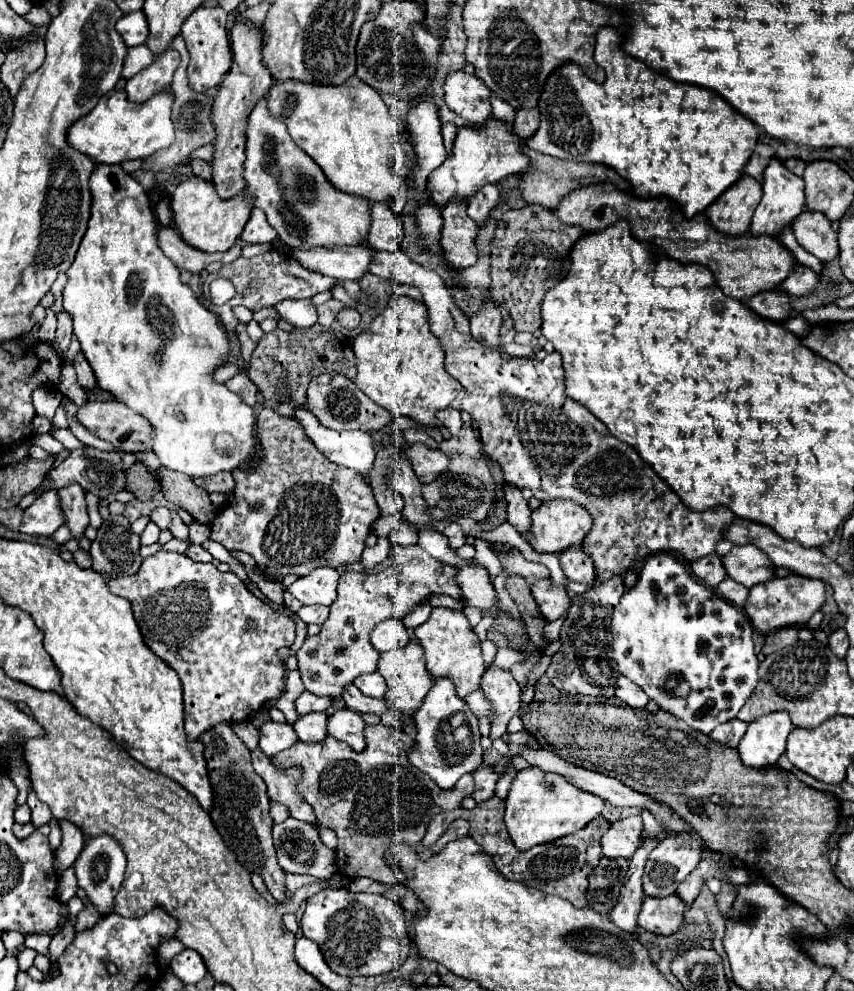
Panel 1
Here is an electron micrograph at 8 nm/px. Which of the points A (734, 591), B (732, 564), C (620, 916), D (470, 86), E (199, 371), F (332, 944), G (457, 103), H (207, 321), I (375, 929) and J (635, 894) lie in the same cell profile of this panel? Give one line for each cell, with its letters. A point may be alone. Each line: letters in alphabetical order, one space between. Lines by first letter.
A
B
C J
D G
E H
F I

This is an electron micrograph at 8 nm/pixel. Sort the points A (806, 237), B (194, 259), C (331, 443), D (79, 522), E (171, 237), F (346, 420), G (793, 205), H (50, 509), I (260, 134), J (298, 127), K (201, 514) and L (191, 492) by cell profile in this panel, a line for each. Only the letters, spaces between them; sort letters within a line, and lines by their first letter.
A
B E
C
D
F
G
H
I
J
K L

